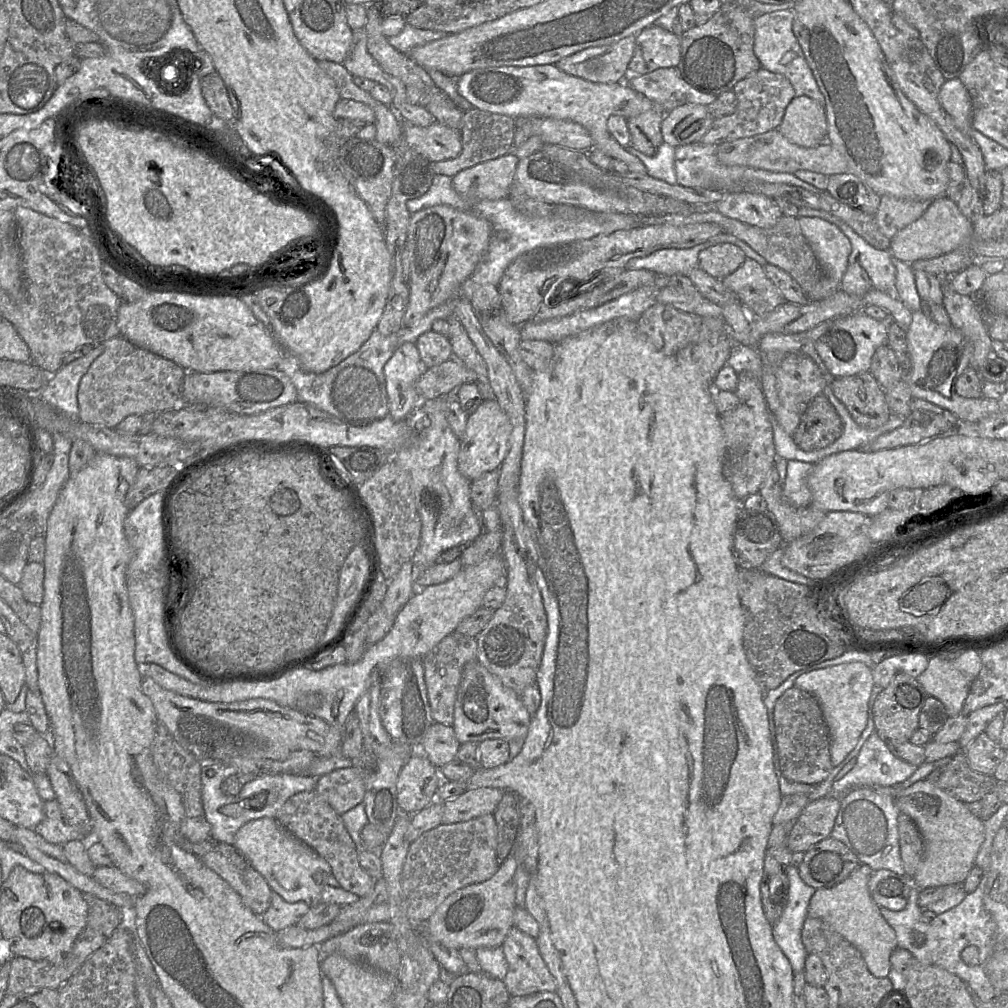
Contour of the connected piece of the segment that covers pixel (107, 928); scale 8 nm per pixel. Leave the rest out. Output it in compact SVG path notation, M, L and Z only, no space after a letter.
M83 893L82 895L88 905L85 929L94 929L108 939L121 925L120 909L92 894Z

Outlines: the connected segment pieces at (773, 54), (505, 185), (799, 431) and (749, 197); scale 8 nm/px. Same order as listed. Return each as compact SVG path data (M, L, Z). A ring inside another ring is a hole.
M793 9L779 10L755 17L754 53L763 68L782 74L790 81L795 96L810 97L824 107L824 96L793 33L793 19Z
M510 151L460 171L452 179L453 186L469 201L508 198L519 161L520 158Z
M816 396L803 413L793 435L804 451L815 451L833 444L843 433L843 422L829 398Z
M725 192L714 209L725 217L758 228L771 228L783 215L773 199L749 192Z

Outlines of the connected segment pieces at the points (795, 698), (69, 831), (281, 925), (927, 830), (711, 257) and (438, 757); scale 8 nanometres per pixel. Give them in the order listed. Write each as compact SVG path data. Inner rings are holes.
M797 687L786 690L776 701L773 712L779 767L783 776L801 784L818 785L833 769L830 731L817 699Z
M57 800L45 802L43 812L44 818L34 831L46 841L63 846L70 841L84 840L84 835L65 822Z
M272 891L270 906L260 917L277 932L295 925L309 911L309 908L310 906L303 901L286 902L279 894Z
M919 780L908 788L891 786L868 786L879 794L889 794L900 813L909 816L917 826L923 841L924 852L917 871L914 884L919 889L936 886L963 885L968 873L975 866L975 860L984 841L984 821L974 815L968 806L952 797L928 780Z
M722 243L702 250L698 255L698 267L708 275L722 280L737 270L745 259L740 248Z
M434 722L427 730L417 750L437 768L457 757L460 743L452 726Z

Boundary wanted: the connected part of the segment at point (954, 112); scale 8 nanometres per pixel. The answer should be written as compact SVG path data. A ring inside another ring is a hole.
M958 78L946 79L940 89L938 99L957 128L970 135L972 101L963 83Z

